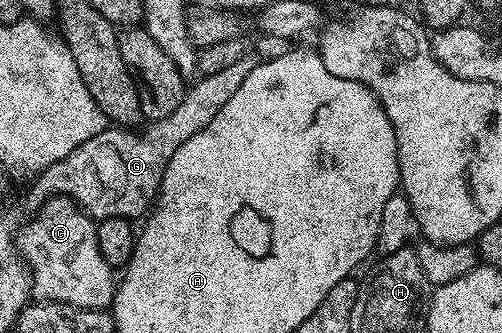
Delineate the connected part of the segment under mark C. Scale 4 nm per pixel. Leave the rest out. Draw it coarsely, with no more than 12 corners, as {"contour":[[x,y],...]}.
{"contour":[[66,196],[18,227],[32,295],[107,310],[117,274]]}

